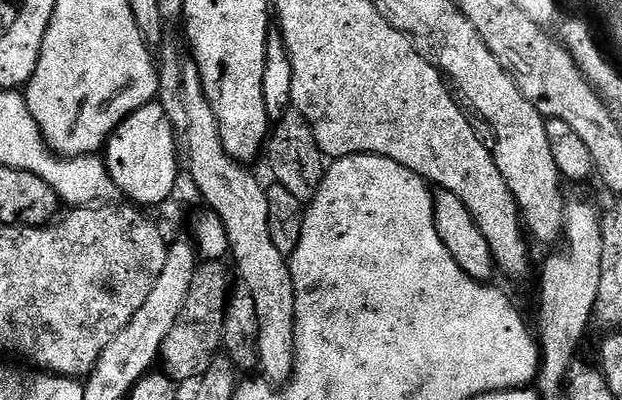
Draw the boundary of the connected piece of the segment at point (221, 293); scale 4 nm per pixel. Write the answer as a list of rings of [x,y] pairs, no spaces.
[[[222,262],[199,263],[194,275],[194,285],[186,299],[186,308],[179,314],[176,326],[172,326],[172,330],[164,338],[160,364],[161,367],[166,367],[163,368],[165,375],[175,382],[197,381],[223,351],[226,338],[224,318],[232,287],[231,269],[226,269],[224,265]]]

